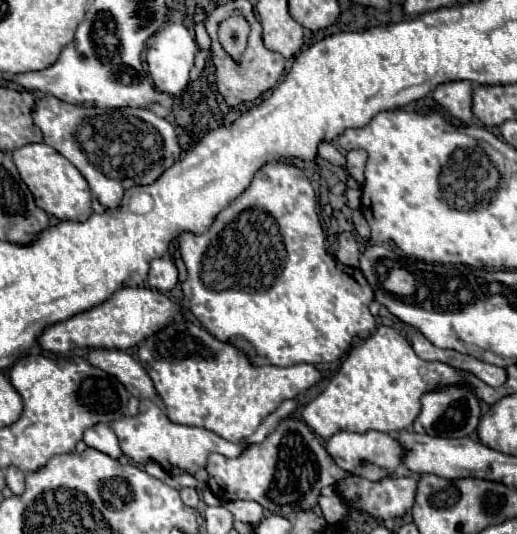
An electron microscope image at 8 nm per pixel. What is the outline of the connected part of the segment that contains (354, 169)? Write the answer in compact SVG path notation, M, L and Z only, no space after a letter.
M358 149L358 151L348 151L346 159L348 159L348 163L346 163L348 173L350 173L358 183L362 183L362 181L364 181L364 179L362 179L362 177L364 177L364 165L366 165L366 159L368 159L366 151L362 151L362 149Z

